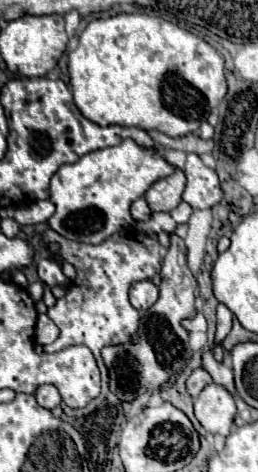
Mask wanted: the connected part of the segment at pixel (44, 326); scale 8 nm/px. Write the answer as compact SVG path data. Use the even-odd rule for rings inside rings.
M38 315L38 323L36 323L36 341L40 345L50 345L54 343L58 337L58 327L56 323L48 317L48 315Z

